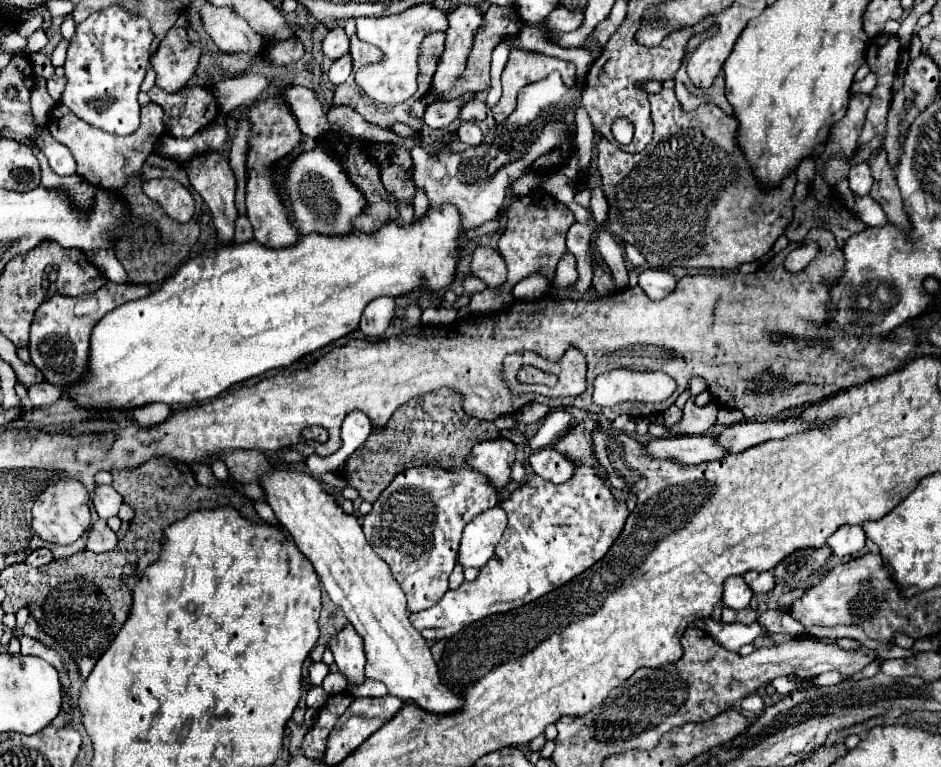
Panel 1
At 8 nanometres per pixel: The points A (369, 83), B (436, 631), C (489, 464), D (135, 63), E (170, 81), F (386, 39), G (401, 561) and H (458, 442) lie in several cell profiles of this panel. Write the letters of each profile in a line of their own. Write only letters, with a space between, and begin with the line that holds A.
A F
B
C
D
E
G
H

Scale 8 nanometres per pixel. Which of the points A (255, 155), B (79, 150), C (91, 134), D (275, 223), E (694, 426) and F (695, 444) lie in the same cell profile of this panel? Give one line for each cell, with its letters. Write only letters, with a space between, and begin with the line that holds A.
A D
B C
E
F

